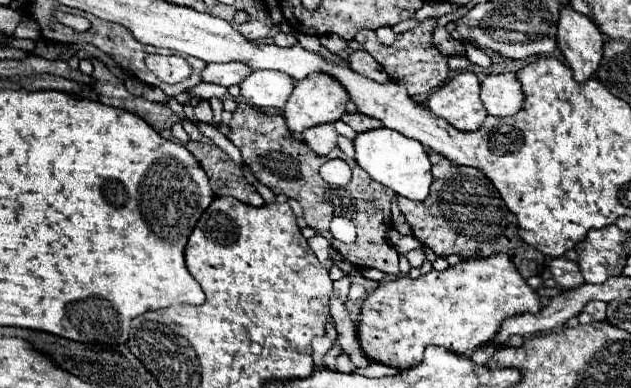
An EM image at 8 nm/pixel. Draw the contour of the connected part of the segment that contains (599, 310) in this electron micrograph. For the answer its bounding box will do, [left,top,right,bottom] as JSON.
[579,301,605,323]

